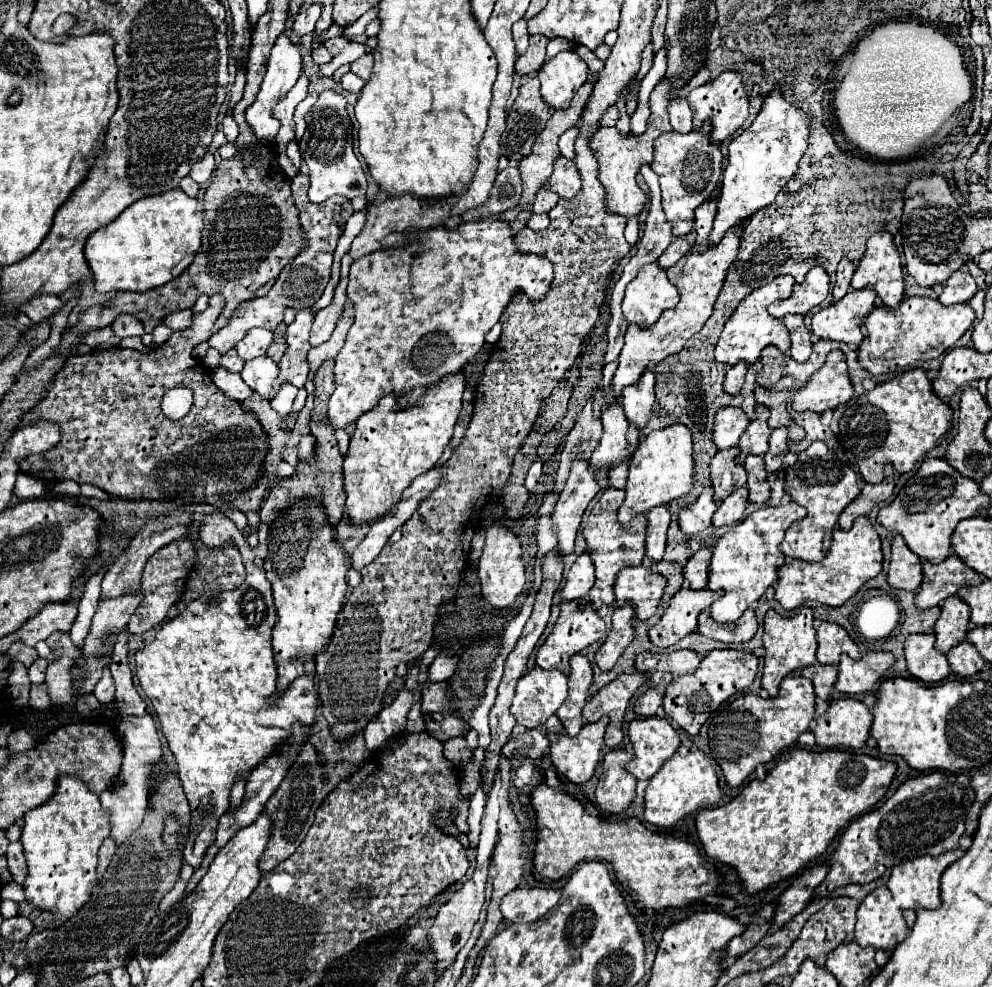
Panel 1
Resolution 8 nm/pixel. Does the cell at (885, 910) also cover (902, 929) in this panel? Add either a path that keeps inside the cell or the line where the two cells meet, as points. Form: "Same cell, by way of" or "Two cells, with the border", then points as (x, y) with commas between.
Same cell, by way of (898, 922)

